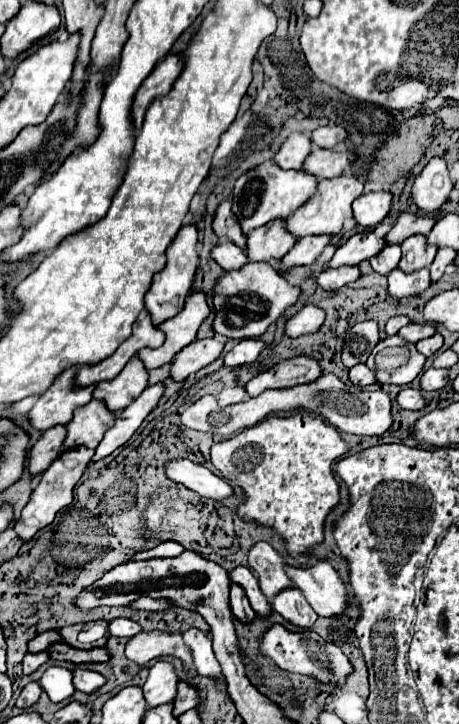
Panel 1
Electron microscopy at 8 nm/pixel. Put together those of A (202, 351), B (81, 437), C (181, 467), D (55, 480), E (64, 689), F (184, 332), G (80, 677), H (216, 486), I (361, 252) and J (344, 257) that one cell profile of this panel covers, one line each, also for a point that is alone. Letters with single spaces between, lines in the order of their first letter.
A
B
C H
D
E
F
G
I J

